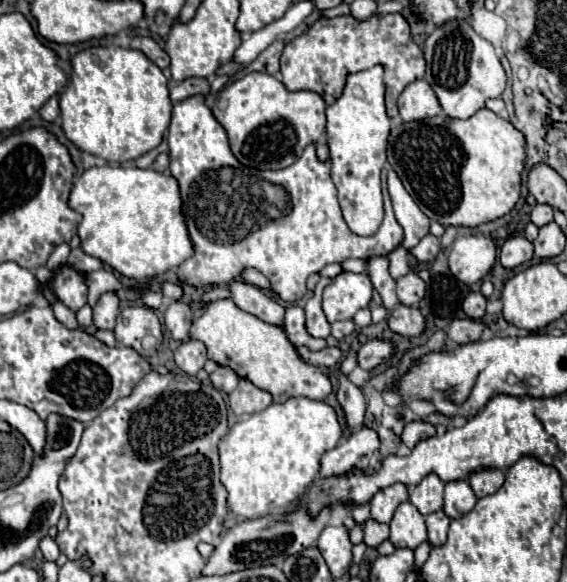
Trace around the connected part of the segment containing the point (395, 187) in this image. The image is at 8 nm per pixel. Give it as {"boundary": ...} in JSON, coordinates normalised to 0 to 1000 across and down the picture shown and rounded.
{"boundary":[[[684,292],[684,330],[688,330],[688,340],[691,340],[698,378],[713,392],[713,416],[709,416],[709,423],[723,430],[755,402],[758,378],[734,354],[734,347],[716,330],[716,323],[709,320],[709,313],[698,302],[695,292]]]}

